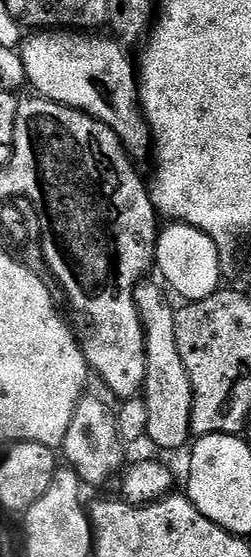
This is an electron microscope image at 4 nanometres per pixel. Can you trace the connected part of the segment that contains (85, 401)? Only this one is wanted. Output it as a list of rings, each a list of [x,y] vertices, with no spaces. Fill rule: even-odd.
[[[84,394],[77,402],[77,410],[73,410],[73,422],[69,422],[69,430],[61,445],[62,459],[63,456],[67,459],[64,460],[66,467],[73,469],[87,486],[107,484],[111,479],[114,481],[122,473],[128,459],[125,441],[119,434],[116,413],[105,401],[91,395]]]

